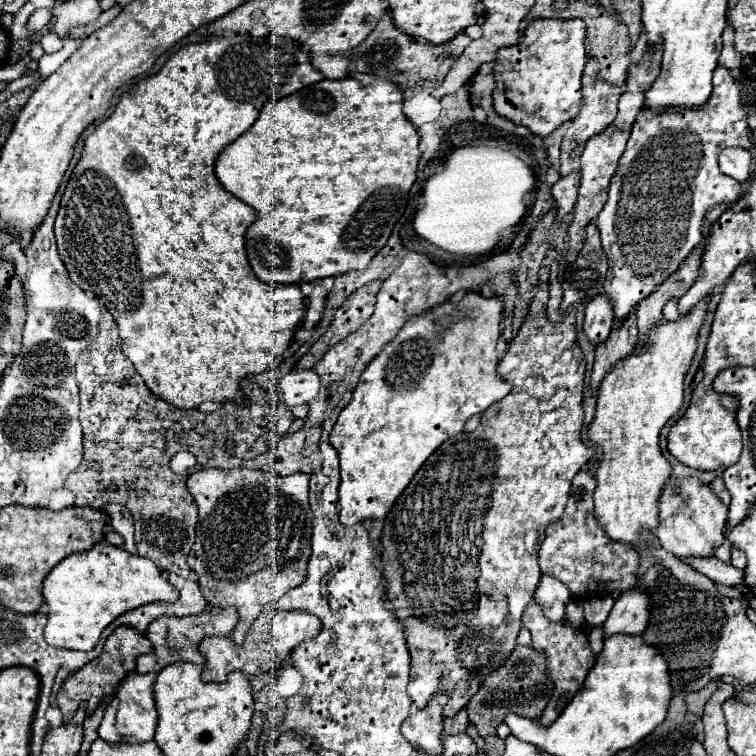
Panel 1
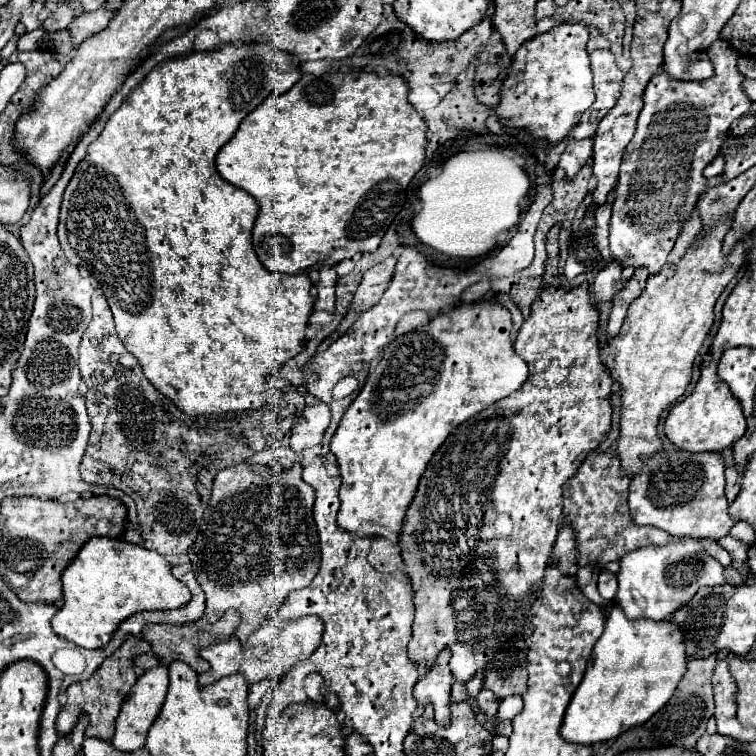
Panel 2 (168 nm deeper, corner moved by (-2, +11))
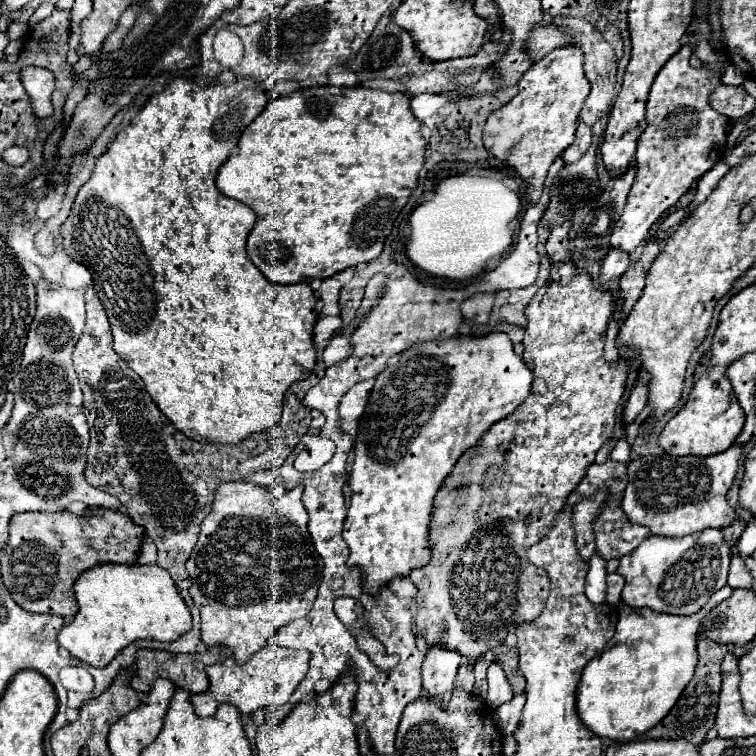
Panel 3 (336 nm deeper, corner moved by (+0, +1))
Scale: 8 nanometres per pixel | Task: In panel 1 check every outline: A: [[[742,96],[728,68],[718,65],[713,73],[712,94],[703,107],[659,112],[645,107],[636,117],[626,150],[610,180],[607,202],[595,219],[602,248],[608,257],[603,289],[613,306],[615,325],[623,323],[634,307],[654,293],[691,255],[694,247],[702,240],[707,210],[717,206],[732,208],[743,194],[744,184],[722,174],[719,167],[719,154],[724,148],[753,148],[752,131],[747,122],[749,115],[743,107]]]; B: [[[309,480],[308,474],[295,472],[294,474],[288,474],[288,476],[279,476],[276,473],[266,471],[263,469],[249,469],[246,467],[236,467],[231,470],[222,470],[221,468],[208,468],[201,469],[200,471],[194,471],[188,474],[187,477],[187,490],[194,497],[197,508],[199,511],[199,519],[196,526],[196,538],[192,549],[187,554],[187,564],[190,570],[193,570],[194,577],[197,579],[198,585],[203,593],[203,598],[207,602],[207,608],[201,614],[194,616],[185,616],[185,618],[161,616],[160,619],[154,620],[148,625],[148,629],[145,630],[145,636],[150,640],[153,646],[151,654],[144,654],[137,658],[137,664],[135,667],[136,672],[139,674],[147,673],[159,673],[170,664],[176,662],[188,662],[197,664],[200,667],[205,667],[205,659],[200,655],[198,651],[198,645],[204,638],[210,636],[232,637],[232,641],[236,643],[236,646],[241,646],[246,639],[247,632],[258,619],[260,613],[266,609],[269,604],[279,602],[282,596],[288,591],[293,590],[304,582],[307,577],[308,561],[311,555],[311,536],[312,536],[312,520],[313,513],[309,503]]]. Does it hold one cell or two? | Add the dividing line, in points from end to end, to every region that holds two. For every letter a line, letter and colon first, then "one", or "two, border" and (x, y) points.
A: one
B: two, border (207, 606), (209, 605), (215, 609), (232, 606), (236, 610), (238, 620), (231, 636)

